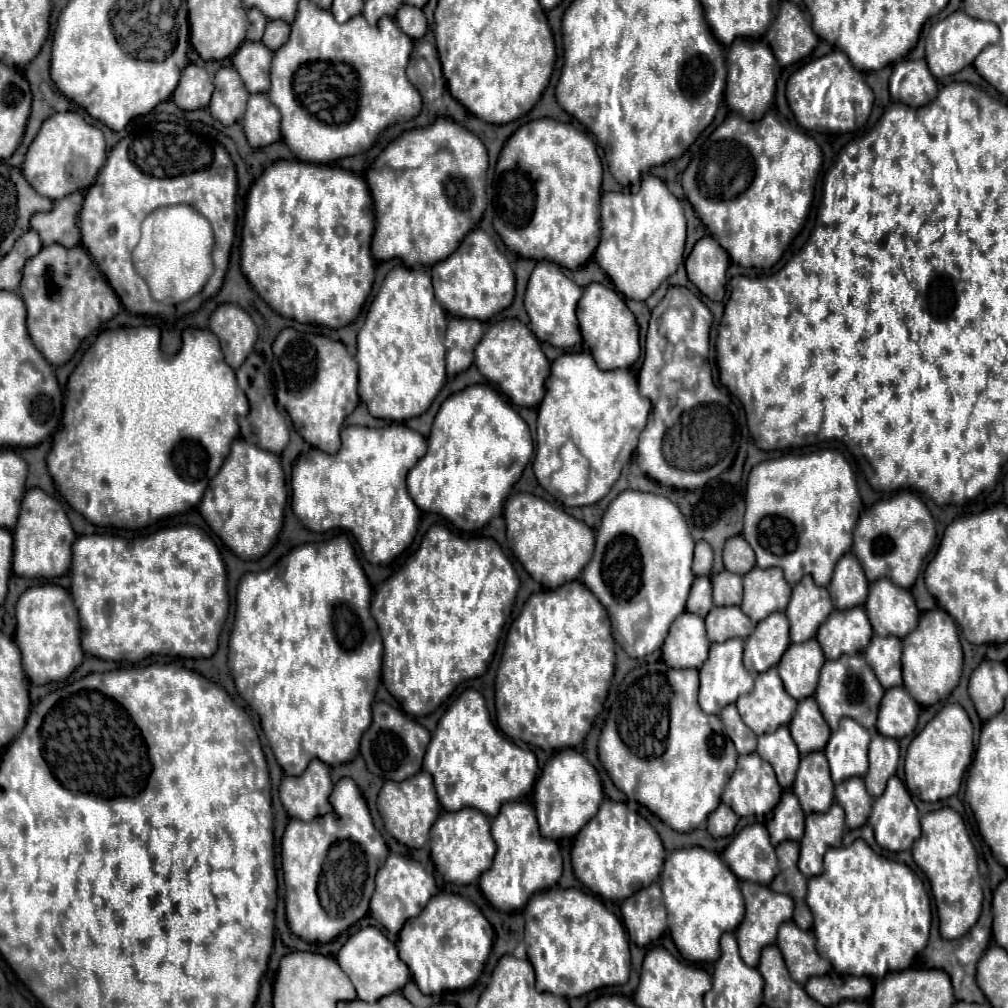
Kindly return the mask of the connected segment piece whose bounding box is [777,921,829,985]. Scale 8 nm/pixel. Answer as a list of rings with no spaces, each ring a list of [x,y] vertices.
[[[793,921],[781,925],[777,947],[785,957],[793,981],[797,981],[799,985],[815,975],[825,975],[829,971],[829,963],[823,961],[815,949],[813,933],[799,929]]]

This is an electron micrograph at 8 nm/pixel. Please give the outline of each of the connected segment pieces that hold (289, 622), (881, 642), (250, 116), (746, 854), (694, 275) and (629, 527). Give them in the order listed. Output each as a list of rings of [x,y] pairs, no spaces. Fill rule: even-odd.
[[[337,537],[321,545],[301,545],[293,549],[289,555],[285,555],[275,567],[261,573],[245,573],[237,585],[237,613],[235,613],[235,625],[229,639],[229,669],[239,694],[255,713],[259,713],[265,737],[277,757],[277,763],[283,767],[285,775],[301,775],[307,763],[315,757],[331,767],[349,761],[349,757],[359,749],[359,739],[363,731],[371,725],[373,697],[381,679],[383,643],[381,643],[377,623],[371,617],[369,603],[371,603],[371,585],[345,537]]]
[[[873,635],[865,659],[877,673],[883,689],[903,685],[901,679],[901,639],[899,637],[877,637]]]
[[[265,93],[251,95],[243,117],[243,131],[251,147],[267,147],[281,139],[281,115]]]
[[[759,823],[741,829],[741,833],[727,845],[721,857],[741,881],[769,885],[775,877],[775,849],[769,841],[767,829]],[[761,853],[767,857],[761,857]]]
[[[711,235],[699,239],[689,253],[687,261],[687,275],[689,281],[709,299],[721,301],[725,297],[725,283],[727,283],[727,267],[729,255]]]
[[[623,491],[619,493],[603,513],[601,525],[597,529],[595,553],[589,565],[583,569],[581,581],[589,591],[605,605],[615,641],[631,657],[645,657],[657,651],[669,631],[669,625],[685,611],[685,601],[695,579],[691,571],[695,541],[689,533],[687,521],[679,507],[663,495],[643,493],[643,491]]]

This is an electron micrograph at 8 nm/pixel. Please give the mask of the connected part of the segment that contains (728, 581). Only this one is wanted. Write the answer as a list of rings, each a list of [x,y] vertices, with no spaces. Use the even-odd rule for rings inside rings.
[[[721,571],[715,577],[711,577],[711,583],[713,583],[715,605],[741,605],[741,599],[743,599],[741,575]]]

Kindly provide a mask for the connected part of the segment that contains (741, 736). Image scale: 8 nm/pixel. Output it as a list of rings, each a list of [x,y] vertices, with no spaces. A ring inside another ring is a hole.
[[[731,703],[727,705],[723,711],[721,711],[721,721],[727,729],[727,735],[731,737],[731,741],[735,743],[737,747],[737,753],[739,755],[745,755],[745,753],[753,753],[755,747],[757,747],[757,735],[741,721],[739,713],[737,713],[737,707]]]

